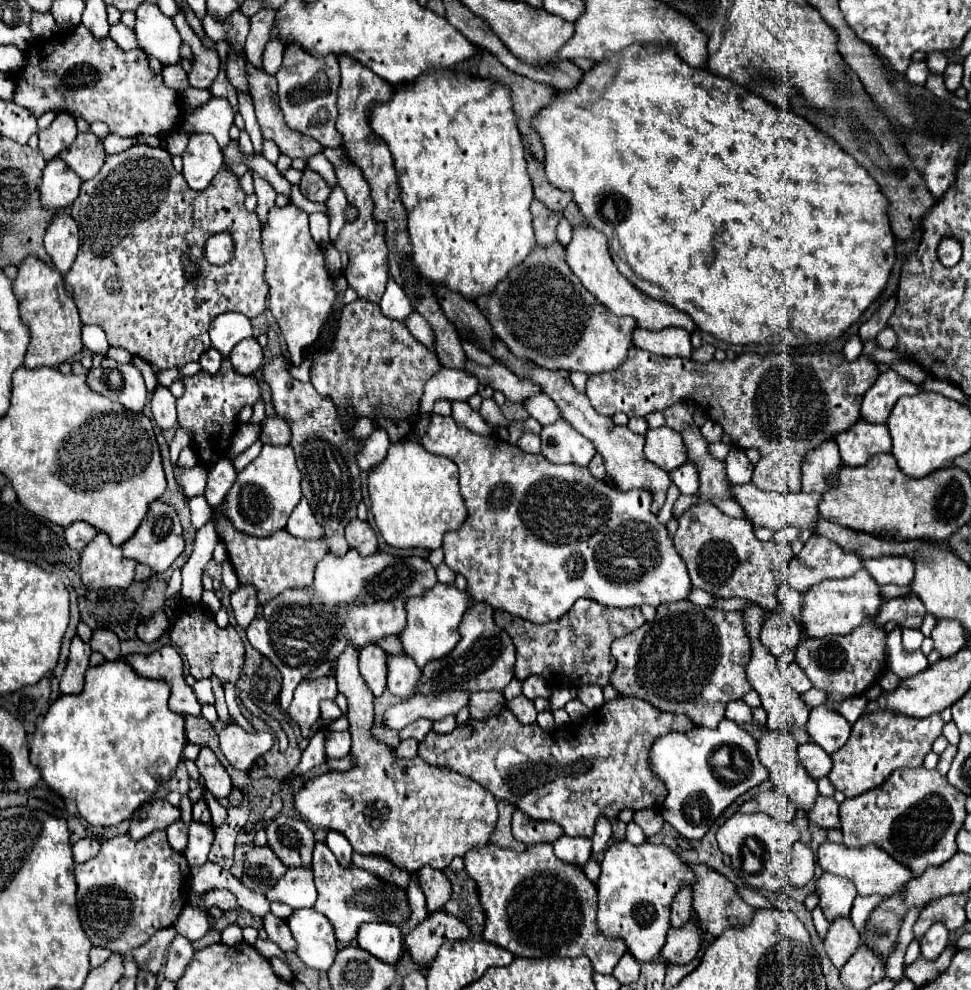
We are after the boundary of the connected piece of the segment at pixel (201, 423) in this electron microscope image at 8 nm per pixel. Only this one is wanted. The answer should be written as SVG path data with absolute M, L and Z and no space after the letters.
M223 359L221 371L217 375L209 373L197 373L193 377L183 379L185 393L177 399L177 415L179 425L183 429L193 431L193 445L197 449L197 455L205 467L217 463L219 457L225 457L227 445L233 437L233 431L237 427L237 413L245 405L255 405L259 399L259 385L255 377L243 377L235 373L229 359Z

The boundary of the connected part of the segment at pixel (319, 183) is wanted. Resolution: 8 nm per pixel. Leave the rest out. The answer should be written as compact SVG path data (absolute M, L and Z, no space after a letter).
M305 167L305 171L303 171L299 189L309 201L327 201L327 195L329 195L329 187L323 181L323 177L319 173L311 171L309 167Z

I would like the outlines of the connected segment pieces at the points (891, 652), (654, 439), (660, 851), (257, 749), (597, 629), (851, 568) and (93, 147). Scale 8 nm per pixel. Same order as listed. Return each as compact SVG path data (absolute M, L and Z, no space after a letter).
M895 627L893 631L887 633L887 641L885 641L885 657L887 657L887 665L893 673L899 675L899 679L907 679L911 675L917 675L919 671L925 671L925 667L929 667L927 657L921 653L921 649L917 651L907 651L901 643L901 629Z
M669 427L649 429L645 433L645 457L663 471L673 471L687 461L687 447L681 435Z
M627 839L611 843L605 849L601 861L601 875L597 879L597 927L607 939L623 939L627 951L637 961L653 961L663 945L671 927L669 913L671 903L681 885L693 885L697 881L691 867L679 859L679 855L649 841L633 845Z
M237 723L225 725L225 729L219 733L221 751L227 757L227 761L239 769L245 771L251 767L251 763L269 751L274 744L274 737L269 732L247 733Z
M577 599L561 619L543 625L513 617L507 611L495 611L493 617L495 623L513 639L517 651L515 677L523 681L529 675L539 675L553 689L567 683L575 687L609 685L609 677L615 665L613 657L609 655L613 639L627 635L645 623L641 609L609 609L589 599Z
M811 535L801 553L789 561L789 583L795 591L805 593L823 579L845 579L859 569L859 555L845 553L837 543L821 539L821 535Z
M87 131L87 133L79 133L73 145L61 151L59 157L85 181L99 173L107 153L103 149L103 141L95 137L91 131Z

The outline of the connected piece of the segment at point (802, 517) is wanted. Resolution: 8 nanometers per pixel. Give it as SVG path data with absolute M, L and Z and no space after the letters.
M729 483L729 493L731 499L741 505L745 519L753 525L753 527L767 527L773 531L783 529L787 523L795 523L801 531L815 531L815 517L819 513L819 503L821 503L821 495L809 495L809 493L765 493L761 489L757 489L753 483L743 483L743 485L735 485Z

